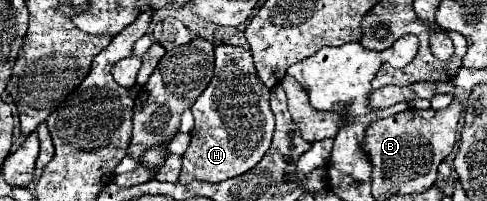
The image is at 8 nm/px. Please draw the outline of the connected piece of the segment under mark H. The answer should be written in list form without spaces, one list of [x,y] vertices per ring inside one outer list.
[[[217,45],[215,57],[213,79],[191,107],[195,127],[191,131],[191,145],[183,153],[183,171],[179,177],[183,185],[195,179],[219,183],[237,177],[253,169],[271,145],[275,117],[269,107],[269,89],[263,87],[251,53],[243,47]]]

